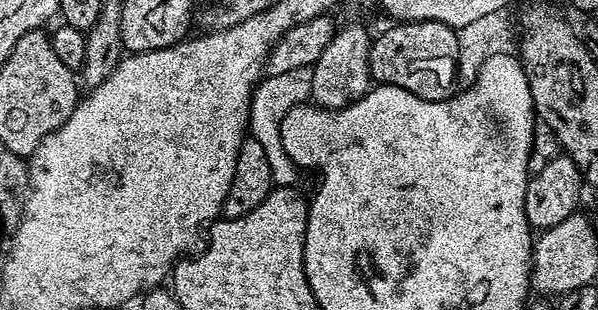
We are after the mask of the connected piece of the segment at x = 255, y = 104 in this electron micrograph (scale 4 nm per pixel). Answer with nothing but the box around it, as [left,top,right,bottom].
[249,67,312,187]

